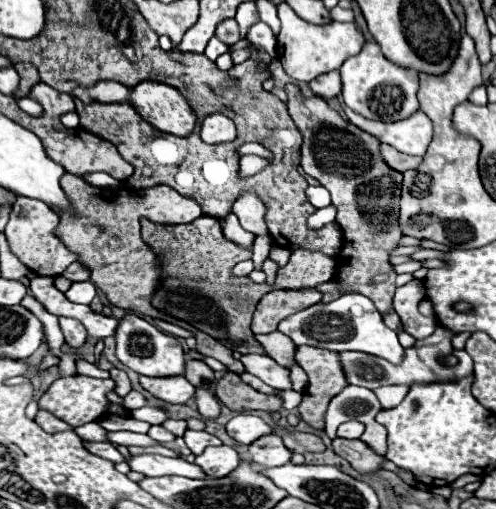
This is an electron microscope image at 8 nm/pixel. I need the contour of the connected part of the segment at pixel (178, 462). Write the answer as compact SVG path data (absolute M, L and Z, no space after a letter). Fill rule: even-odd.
M138 455L138 457L130 457L128 465L132 471L144 473L146 477L158 477L158 475L182 475L190 479L206 477L204 471L200 471L200 467L196 467L194 463L188 463L182 457L170 459L162 455Z

